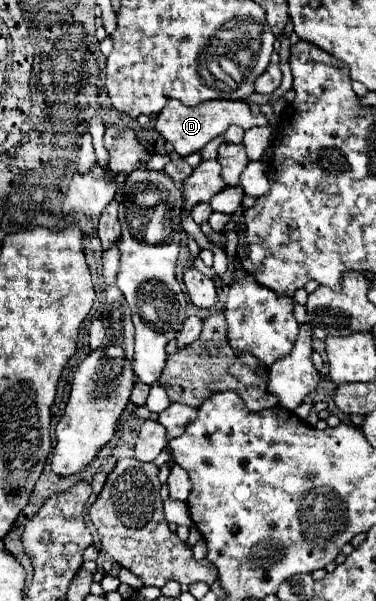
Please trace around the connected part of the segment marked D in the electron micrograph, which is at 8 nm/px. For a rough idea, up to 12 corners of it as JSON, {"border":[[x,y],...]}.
{"border":[[171,100],[155,130],[179,156],[199,152],[231,124],[267,126],[243,100],[185,106]]}

